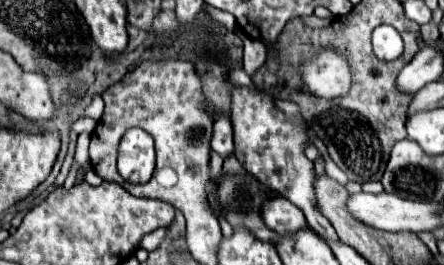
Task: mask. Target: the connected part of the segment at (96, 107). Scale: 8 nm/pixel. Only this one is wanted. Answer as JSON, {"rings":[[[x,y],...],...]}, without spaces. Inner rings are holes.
{"rings":[[[96,95],[92,99],[92,103],[86,107],[86,117],[92,117],[92,119],[98,121],[102,117],[102,113],[104,113],[104,101],[102,101],[100,95]]]}

